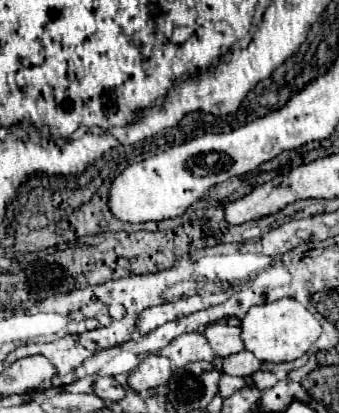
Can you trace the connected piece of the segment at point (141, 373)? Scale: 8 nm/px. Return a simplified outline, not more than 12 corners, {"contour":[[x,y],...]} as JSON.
{"contour":[[151,354],[129,374],[135,392],[167,384],[169,358]]}

